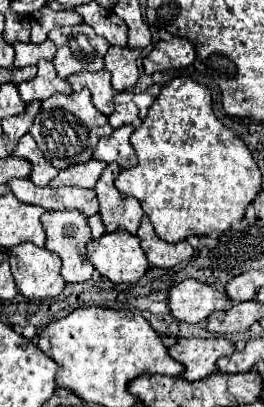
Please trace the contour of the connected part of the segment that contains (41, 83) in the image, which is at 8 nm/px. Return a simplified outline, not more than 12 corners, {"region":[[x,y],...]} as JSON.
{"region":[[37,62],[37,76],[21,82],[23,102],[45,100],[57,92],[71,94],[53,62]]}

